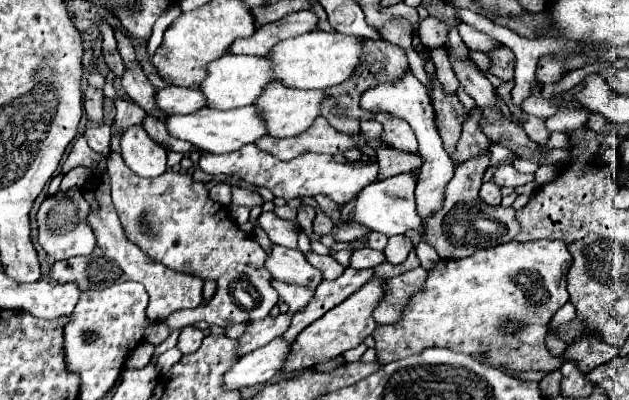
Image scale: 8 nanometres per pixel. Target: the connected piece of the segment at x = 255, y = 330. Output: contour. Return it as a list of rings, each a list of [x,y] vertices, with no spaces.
[[[278,314],[276,318],[272,316],[266,316],[264,320],[258,320],[254,322],[252,326],[248,326],[248,330],[238,338],[240,340],[240,348],[238,348],[238,354],[244,356],[260,346],[266,346],[270,340],[274,340],[276,336],[284,334],[290,326],[290,316],[288,314]]]

